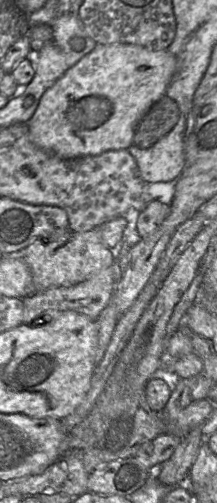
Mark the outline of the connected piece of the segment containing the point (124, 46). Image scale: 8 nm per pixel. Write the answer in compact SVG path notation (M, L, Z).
M128 43L97 44L44 93L36 112L27 122L31 141L43 151L67 160L128 149L133 144L138 122L165 95L176 63L168 49L155 51Z

